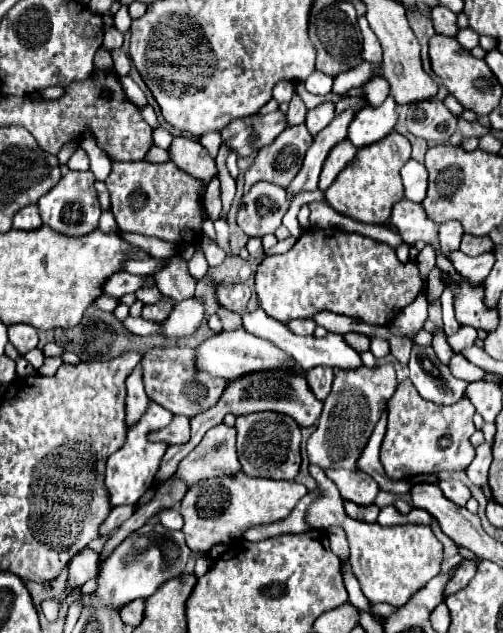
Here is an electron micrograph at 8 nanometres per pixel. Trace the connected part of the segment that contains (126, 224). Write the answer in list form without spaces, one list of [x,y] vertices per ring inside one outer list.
[[[113,161],[113,169],[105,185],[111,193],[111,211],[121,231],[175,243],[179,251],[199,243],[199,229],[205,219],[209,219],[203,205],[207,185],[199,183],[199,179],[177,169],[173,163]]]

